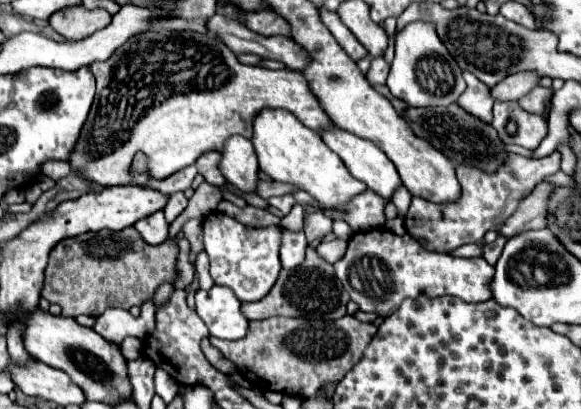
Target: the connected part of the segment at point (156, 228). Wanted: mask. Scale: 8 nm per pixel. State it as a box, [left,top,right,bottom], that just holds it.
[135,211,169,245]

